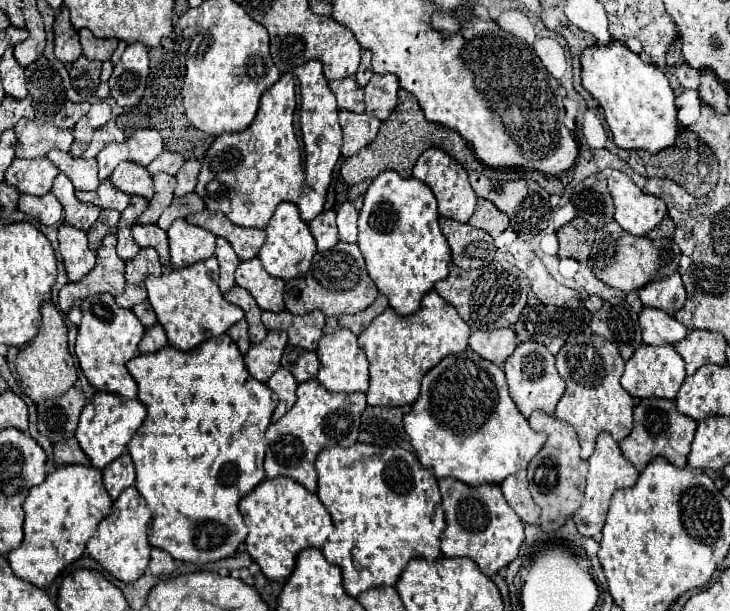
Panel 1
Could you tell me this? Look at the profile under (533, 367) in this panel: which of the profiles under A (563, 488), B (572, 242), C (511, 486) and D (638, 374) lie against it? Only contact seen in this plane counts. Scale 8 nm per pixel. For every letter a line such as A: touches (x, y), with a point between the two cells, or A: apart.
A: touches (542, 411)
B: apart
C: apart
D: apart

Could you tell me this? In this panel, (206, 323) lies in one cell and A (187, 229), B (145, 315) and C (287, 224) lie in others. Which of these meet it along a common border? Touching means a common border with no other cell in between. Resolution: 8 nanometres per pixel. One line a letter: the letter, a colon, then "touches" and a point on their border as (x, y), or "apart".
A: touches (190, 264)
B: touches (153, 310)
C: apart

